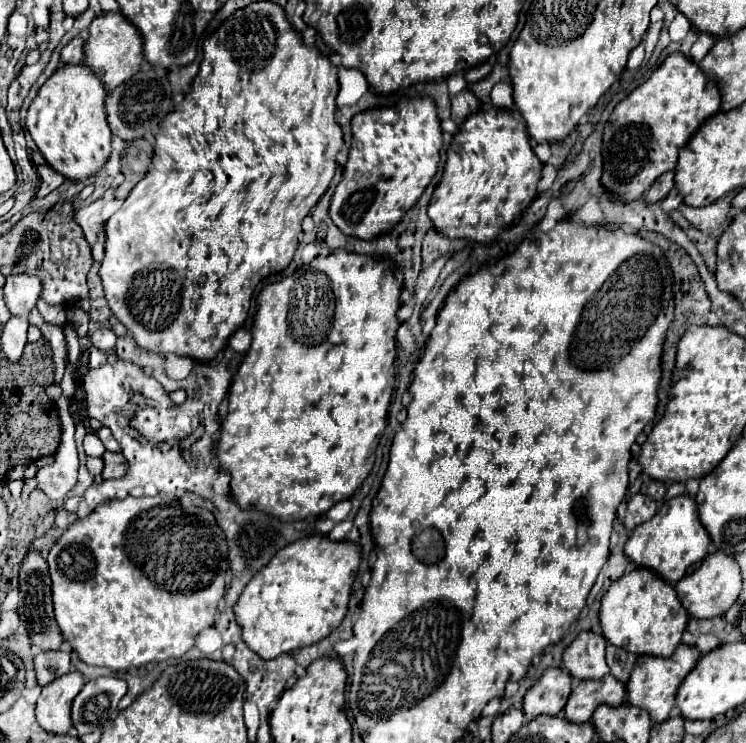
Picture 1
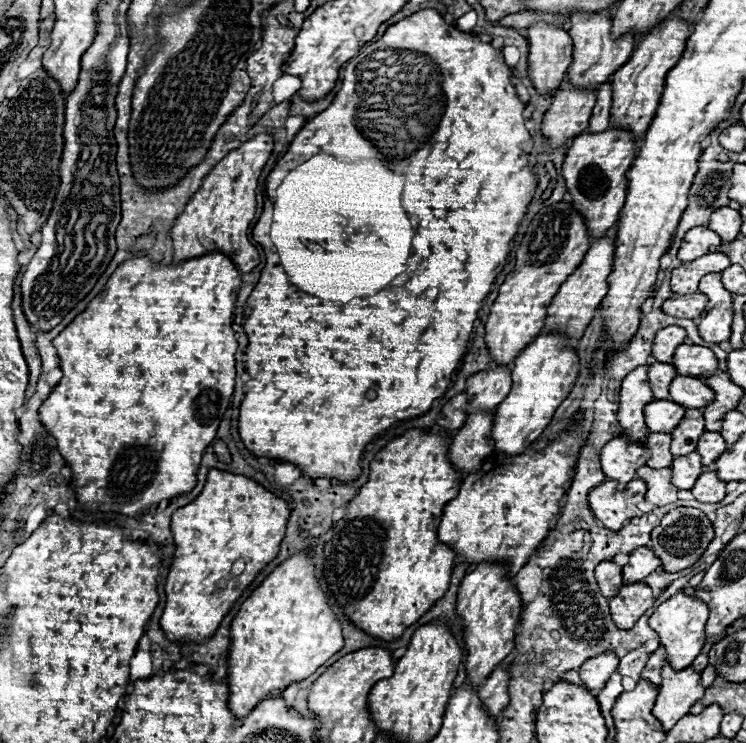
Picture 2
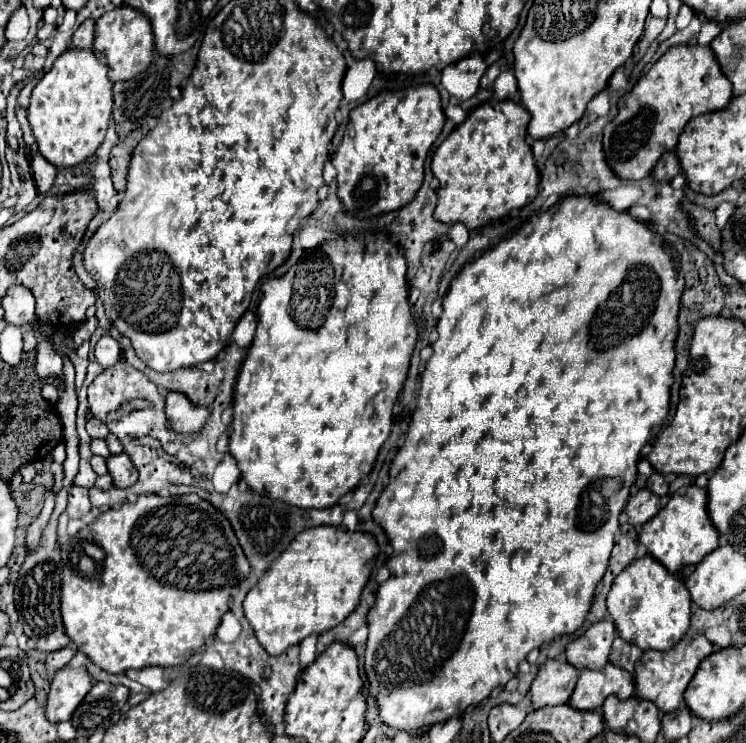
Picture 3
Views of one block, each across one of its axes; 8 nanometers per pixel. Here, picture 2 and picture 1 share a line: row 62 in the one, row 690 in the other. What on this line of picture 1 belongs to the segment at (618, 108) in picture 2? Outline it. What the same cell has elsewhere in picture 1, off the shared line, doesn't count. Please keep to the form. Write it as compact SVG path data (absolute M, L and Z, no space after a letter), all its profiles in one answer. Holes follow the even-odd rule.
M680 644L676 648L676 652L670 658L660 658L660 656L638 656L636 666L626 682L626 702L630 706L638 706L648 710L652 724L664 722L672 708L674 708L674 698L676 698L676 690L678 690L678 682L684 680L684 676L688 674L690 668L694 668L694 664L698 662L700 652L692 646L684 646Z

